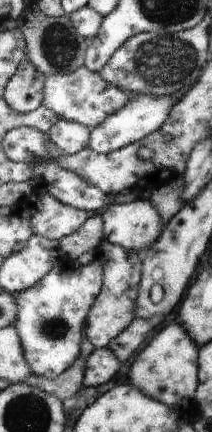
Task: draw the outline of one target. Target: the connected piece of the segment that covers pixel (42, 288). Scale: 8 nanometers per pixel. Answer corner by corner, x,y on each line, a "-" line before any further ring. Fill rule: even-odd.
65,255
56,268
33,288
16,294
18,322
26,360
34,375
53,378
64,374
78,362
87,334
87,321
105,285
105,266
95,259
89,265
80,264

